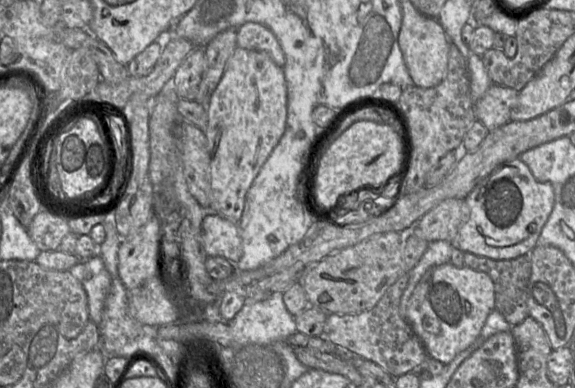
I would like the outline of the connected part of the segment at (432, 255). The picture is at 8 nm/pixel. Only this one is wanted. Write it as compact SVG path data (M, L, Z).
M445 240L431 241L419 262L410 270L408 285L400 302L400 312L404 316L407 303L420 279L431 268L450 262L452 243Z

